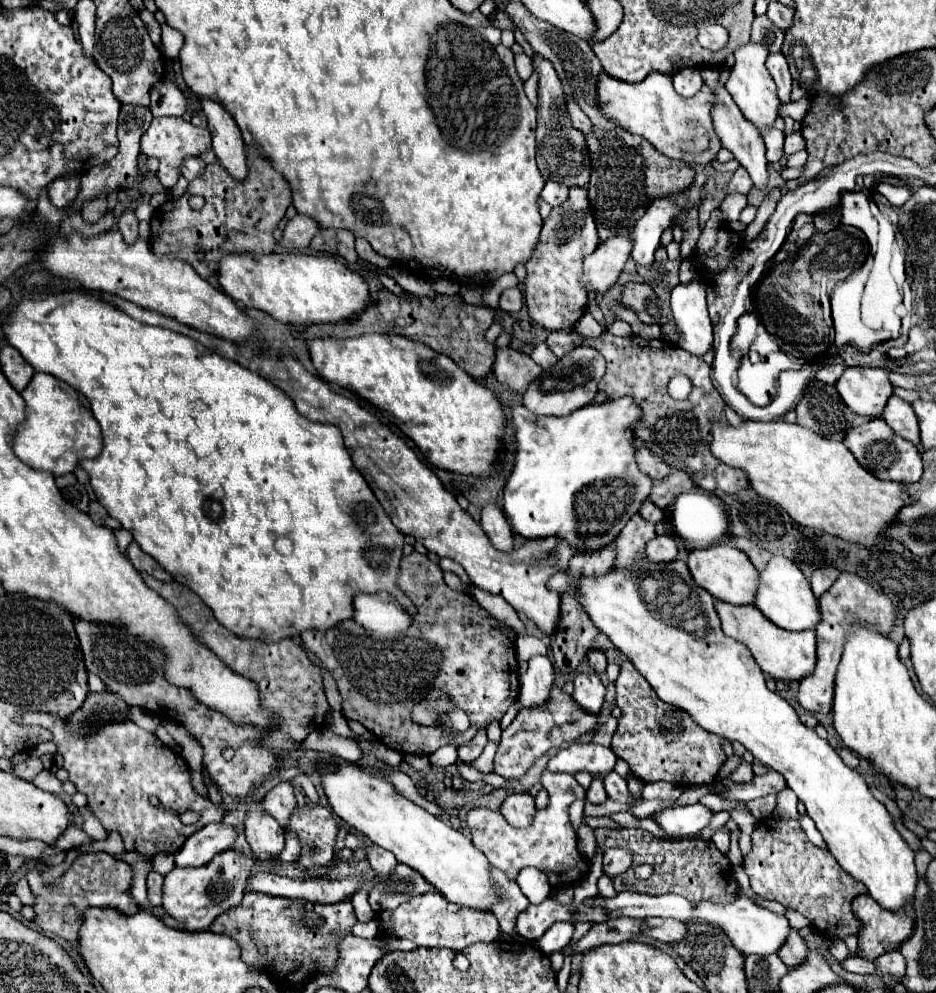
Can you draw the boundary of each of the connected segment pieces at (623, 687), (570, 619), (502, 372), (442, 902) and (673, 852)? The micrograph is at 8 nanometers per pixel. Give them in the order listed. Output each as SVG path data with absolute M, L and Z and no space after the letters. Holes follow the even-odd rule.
M630 661L622 663L620 677L616 679L616 705L622 709L622 719L612 737L612 751L624 759L632 773L644 783L668 781L680 787L686 785L712 785L716 783L718 769L726 761L720 737L700 729L688 713L658 699L650 683L636 671Z
M564 593L560 601L560 621L550 637L550 647L556 671L572 673L586 657L588 647L598 633L574 595Z
M504 347L504 349L496 349L496 361L492 371L498 383L522 395L528 389L528 385L542 373L542 367L536 365L530 359L530 355Z
M426 893L412 897L390 913L390 937L410 939L418 947L448 947L452 951L462 951L472 943L490 943L500 937L500 925L490 911L466 909L446 901L440 893Z
M594 829L596 843L602 851L610 847L622 847L632 853L632 867L628 873L614 877L616 891L644 891L648 895L662 895L662 893L678 893L692 903L712 901L712 903L730 903L738 895L738 881L734 877L732 865L728 857L716 849L712 839L704 841L700 837L676 839L676 837L654 837L644 829ZM638 865L652 865L654 873L642 881L636 879L634 869Z

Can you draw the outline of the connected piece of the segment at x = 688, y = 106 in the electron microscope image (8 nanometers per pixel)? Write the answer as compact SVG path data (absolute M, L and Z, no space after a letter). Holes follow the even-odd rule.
M600 73L598 75L598 85L596 85L596 93L598 93L598 105L604 113L606 119L614 121L616 125L620 125L622 129L626 129L632 135L640 135L646 141L650 141L662 155L670 157L670 159L682 159L686 163L700 163L706 165L710 163L718 149L720 149L720 141L714 133L712 127L712 119L710 119L710 109L712 109L712 101L714 95L708 87L700 89L694 97L686 99L682 95L678 95L672 87L672 77L666 73L650 73L644 81L640 83L626 83L626 81L618 81L614 77L610 77L608 73ZM692 123L700 123L708 133L710 133L710 147L702 153L684 153L678 147L680 139L686 139Z

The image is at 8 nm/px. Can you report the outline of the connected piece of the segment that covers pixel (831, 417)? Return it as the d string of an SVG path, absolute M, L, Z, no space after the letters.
M816 379L806 387L806 393L796 407L796 415L798 425L808 427L814 433L832 441L842 441L852 427L872 419L854 413L842 401L834 385L824 385Z

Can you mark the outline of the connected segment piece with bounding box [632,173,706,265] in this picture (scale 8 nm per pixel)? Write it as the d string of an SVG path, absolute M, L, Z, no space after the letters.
M696 173L694 183L686 190L652 201L644 217L632 229L632 237L634 237L632 259L636 263L640 265L654 263L654 249L658 249L660 245L660 235L674 223L674 219L682 211L694 207L694 203L700 199L700 191L704 189L704 183L706 183L706 175Z

